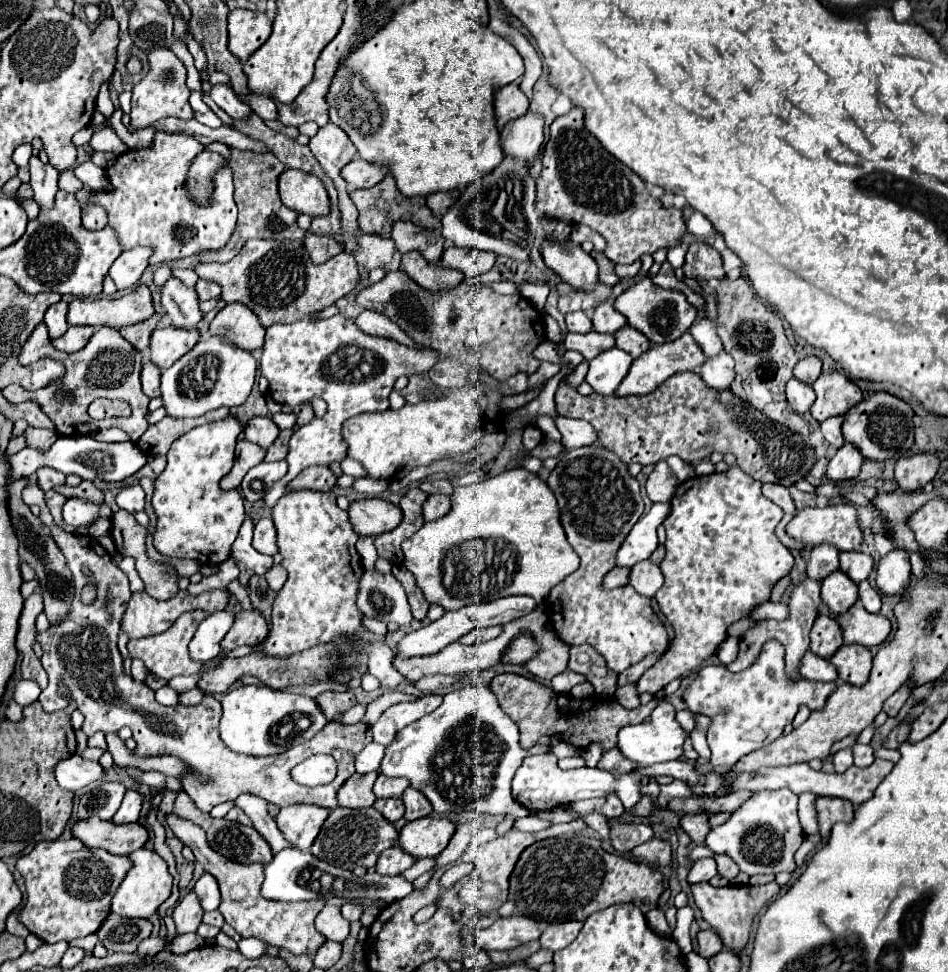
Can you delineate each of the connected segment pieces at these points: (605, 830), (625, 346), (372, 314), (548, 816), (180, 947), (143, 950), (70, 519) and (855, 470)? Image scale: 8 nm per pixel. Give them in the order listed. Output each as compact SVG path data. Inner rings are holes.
M593 812L593 814L587 814L585 816L585 822L587 822L587 826L591 826L593 830L597 830L601 836L603 836L603 840L605 842L609 842L609 826L607 826L607 822L605 822L605 818L601 816L601 814L597 814L597 812Z
M631 326L617 330L615 340L617 340L615 346L629 352L633 358L639 358L641 354L645 354L651 348L651 342L647 340L647 336L643 336L641 332L635 332L635 328L631 328Z
M363 310L357 318L355 318L355 324L367 332L367 334L373 334L373 336L387 336L387 338L395 338L403 344L409 344L409 346L417 346L395 322L387 320L387 316L375 312L375 310Z
M555 808L555 810L551 810L551 812L537 812L537 816L543 818L543 820L547 820L547 822L551 822L551 824L573 820L573 812L567 812L567 810L563 810L563 808Z
M181 934L181 936L177 936L175 940L173 940L173 944L171 944L171 952L173 954L185 954L185 952L189 952L189 950L195 950L195 948L199 948L199 946L203 946L205 942L203 942L203 938L199 936L199 934Z
M151 936L151 938L145 938L139 946L137 946L137 954L139 956L155 956L157 952L163 950L163 944L165 944L165 938L159 938L159 936Z
M69 498L63 506L63 522L67 526L77 526L77 524L93 524L97 518L111 518L112 510L109 506L93 504L89 500L79 500L79 498Z
M843 444L827 466L827 478L833 482L853 480L853 478L857 478L863 460L865 458L859 454L859 450L855 446Z

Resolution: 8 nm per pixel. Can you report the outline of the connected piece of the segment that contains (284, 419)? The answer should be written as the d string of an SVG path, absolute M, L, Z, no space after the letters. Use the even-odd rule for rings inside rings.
M277 412L277 414L273 414L271 418L273 418L273 422L275 422L281 430L285 430L285 428L293 428L293 426L295 426L297 414L293 414L293 412Z

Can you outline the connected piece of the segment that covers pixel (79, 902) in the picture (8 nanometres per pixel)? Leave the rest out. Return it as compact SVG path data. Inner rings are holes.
M43 840L37 842L35 848L17 860L17 870L25 878L27 886L27 902L19 912L19 922L35 936L39 936L43 942L55 944L55 942L71 942L75 938L85 938L103 924L103 920L109 916L111 900L123 882L125 872L129 872L131 860L127 856L115 856L107 850L91 850L81 840Z

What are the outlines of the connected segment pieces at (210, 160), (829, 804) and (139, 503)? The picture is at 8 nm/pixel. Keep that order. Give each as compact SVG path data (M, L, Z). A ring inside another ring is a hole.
M204 150L199 154L189 168L187 185L197 204L207 204L207 198L213 191L211 176L225 164L225 159L217 153Z
M817 798L817 816L819 816L819 830L823 838L829 838L831 828L835 822L851 822L855 808L849 800L843 798Z
M139 484L123 488L117 496L117 504L119 504L119 508L123 508L131 514L143 512L145 510L145 492L143 492L143 488Z

